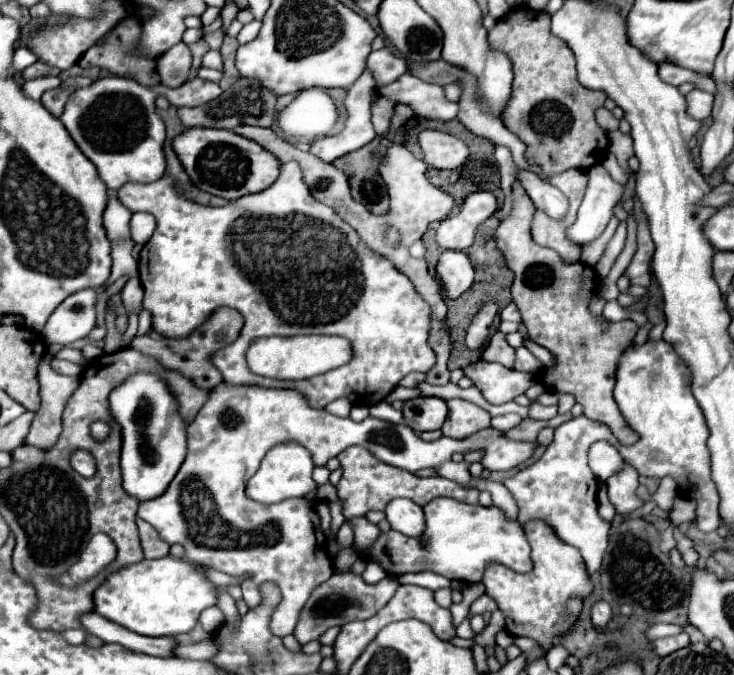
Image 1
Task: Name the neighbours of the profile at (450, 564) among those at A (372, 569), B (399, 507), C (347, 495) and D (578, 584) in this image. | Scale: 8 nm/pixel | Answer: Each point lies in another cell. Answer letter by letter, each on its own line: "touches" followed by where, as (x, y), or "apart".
A: touches (380, 565)
B: touches (412, 536)
C: touches (453, 498)
D: touches (509, 567)

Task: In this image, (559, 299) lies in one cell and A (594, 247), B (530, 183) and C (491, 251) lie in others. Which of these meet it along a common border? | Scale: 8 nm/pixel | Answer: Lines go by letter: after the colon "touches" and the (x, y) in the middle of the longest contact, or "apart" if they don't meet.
A: touches (585, 265)
B: touches (527, 194)
C: touches (504, 259)

